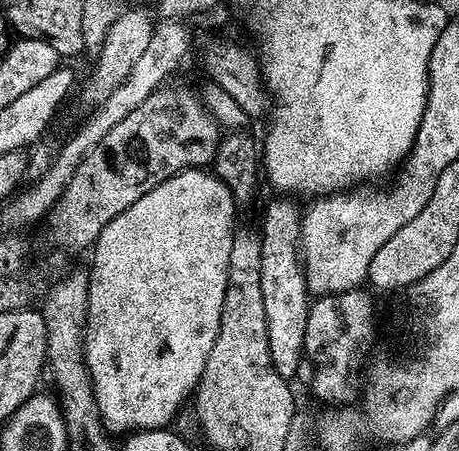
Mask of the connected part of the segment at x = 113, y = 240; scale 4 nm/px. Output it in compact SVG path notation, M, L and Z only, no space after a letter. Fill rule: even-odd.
M186 169L168 179L160 187L148 191L144 199L136 199L132 207L120 211L104 231L100 231L96 242L98 261L88 265L90 290L88 291L87 317L84 334L84 356L94 385L95 401L99 415L111 429L119 429L122 435L131 431L161 429L169 426L170 420L178 413L182 404L191 400L198 388L198 380L204 371L204 363L208 359L208 351L212 351L212 343L216 343L216 335L220 331L220 311L224 307L224 291L228 283L228 251L232 251L232 239L236 232L234 225L234 208L236 202L230 194L230 188L214 176L213 172L201 169Z

